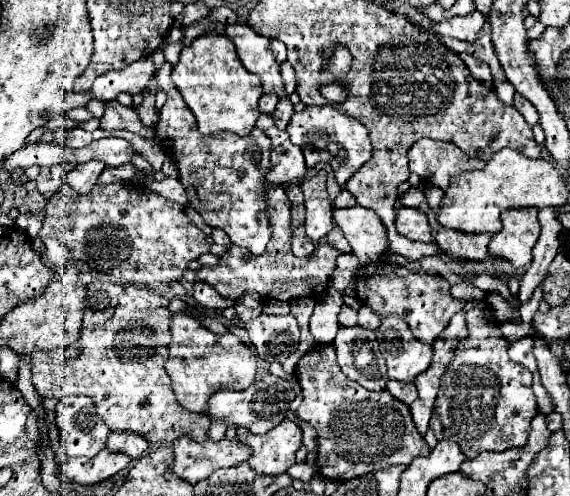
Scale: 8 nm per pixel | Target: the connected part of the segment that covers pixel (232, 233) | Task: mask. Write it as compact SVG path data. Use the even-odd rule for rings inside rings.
M164 62L164 66L154 72L160 86L158 90L168 96L162 106L162 126L156 126L156 138L168 148L168 154L176 158L188 202L202 214L208 226L222 228L232 244L248 248L252 254L262 254L270 240L270 224L266 216L268 182L262 176L268 172L272 144L258 128L246 138L232 136L230 132L218 132L212 136L200 134L196 120L192 120L192 112L188 112L188 106L170 80L170 70L172 64Z

